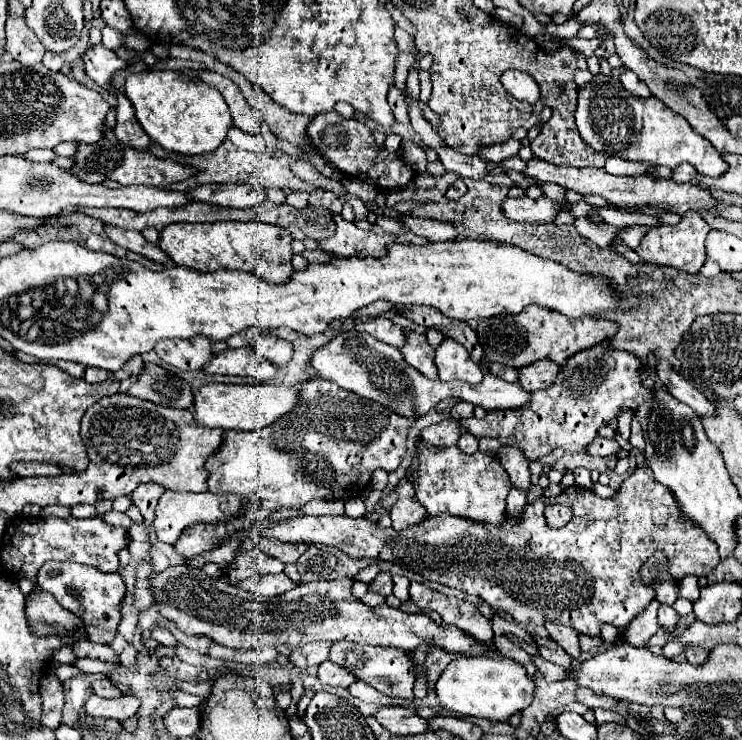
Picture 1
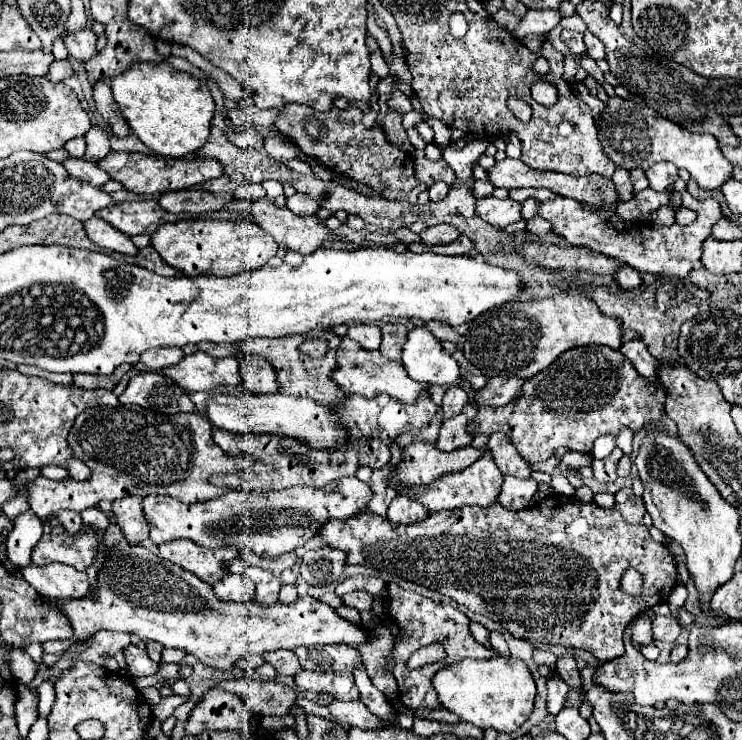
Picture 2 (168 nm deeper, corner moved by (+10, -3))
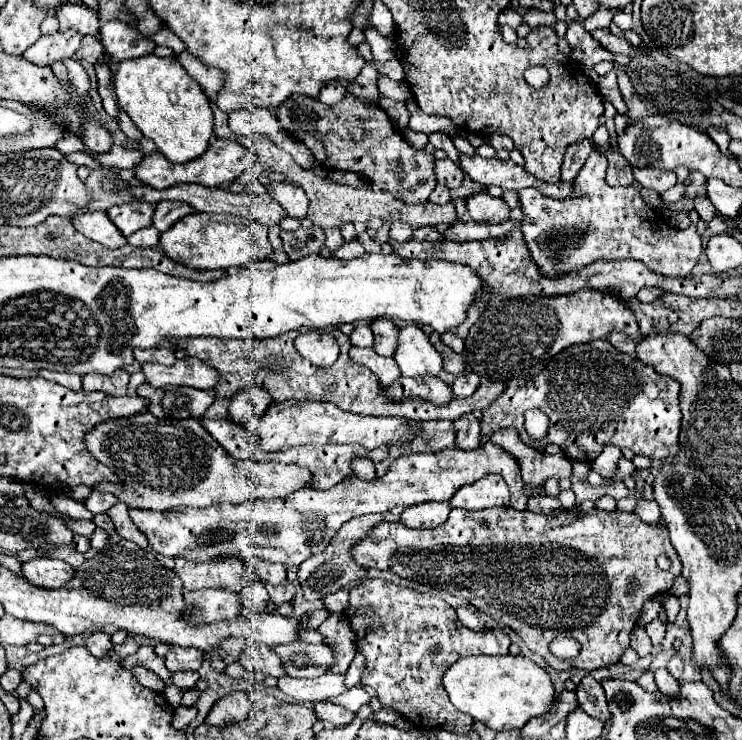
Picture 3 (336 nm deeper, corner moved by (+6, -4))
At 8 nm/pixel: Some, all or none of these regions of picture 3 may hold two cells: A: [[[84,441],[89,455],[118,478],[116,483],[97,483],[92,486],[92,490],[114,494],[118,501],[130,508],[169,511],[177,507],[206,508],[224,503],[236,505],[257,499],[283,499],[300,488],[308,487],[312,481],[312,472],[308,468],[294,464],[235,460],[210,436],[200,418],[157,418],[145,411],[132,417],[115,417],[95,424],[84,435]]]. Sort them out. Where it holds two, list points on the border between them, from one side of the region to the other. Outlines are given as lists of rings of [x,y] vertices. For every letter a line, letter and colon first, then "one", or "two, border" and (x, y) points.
A: one

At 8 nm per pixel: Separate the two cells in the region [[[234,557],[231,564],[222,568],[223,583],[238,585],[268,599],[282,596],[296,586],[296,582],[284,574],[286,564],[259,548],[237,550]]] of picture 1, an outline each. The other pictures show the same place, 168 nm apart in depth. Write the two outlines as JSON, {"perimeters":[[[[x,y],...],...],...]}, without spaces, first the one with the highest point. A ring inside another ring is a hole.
{"perimeters":[[[[259,548],[252,550],[237,550],[233,561],[222,569],[223,583],[239,585],[245,580],[258,578],[264,575],[284,573],[285,563],[268,556]]],[[[284,573],[264,575],[245,580],[238,585],[240,588],[249,590],[258,596],[265,596],[268,599],[274,598],[274,596],[282,596],[285,592],[290,592],[295,586],[296,582]]]]}

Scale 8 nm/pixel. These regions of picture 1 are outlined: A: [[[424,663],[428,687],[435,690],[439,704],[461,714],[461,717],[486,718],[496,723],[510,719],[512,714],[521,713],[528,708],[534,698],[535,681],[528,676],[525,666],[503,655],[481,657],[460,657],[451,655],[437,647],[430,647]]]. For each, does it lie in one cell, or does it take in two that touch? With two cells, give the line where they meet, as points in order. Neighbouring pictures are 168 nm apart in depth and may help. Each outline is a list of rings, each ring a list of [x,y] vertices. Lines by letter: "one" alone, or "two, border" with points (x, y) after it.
A: two, border (456, 657), (442, 670), (433, 688)

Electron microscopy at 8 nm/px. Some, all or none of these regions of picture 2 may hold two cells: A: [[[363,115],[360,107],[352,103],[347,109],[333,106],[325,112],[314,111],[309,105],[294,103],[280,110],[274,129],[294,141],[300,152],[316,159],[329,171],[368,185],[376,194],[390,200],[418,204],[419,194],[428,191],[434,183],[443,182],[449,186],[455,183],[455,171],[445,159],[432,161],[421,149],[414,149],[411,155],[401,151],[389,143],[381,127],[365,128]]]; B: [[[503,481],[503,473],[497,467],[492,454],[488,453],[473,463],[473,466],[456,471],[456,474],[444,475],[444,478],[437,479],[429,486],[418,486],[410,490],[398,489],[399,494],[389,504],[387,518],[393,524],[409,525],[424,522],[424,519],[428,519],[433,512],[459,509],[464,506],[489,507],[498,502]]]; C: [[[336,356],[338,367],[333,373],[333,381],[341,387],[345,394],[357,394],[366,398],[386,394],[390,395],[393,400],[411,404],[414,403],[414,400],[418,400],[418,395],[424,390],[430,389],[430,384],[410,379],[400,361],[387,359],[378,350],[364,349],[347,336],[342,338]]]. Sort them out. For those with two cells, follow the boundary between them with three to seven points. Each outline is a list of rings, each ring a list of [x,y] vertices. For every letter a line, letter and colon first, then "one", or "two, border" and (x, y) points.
A: two, border (411, 155), (415, 175), (428, 187)
B: two, border (399, 494), (410, 495), (417, 499), (429, 513)
C: one

